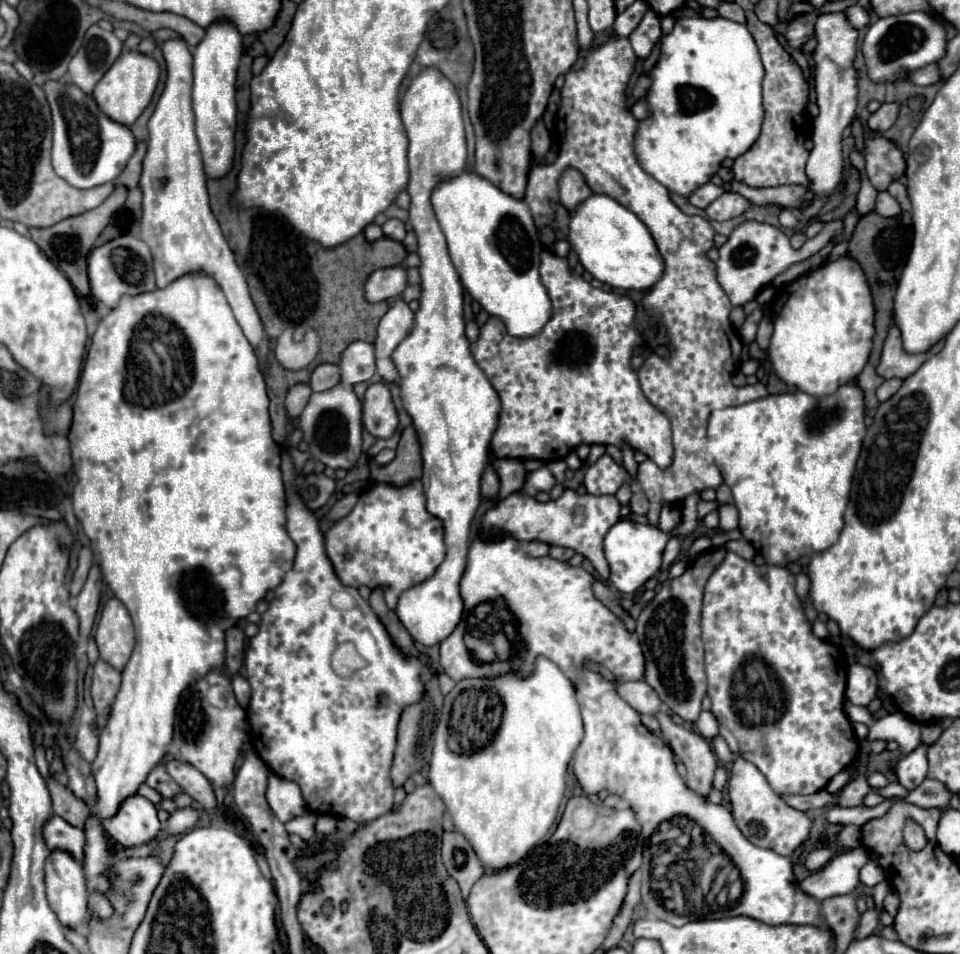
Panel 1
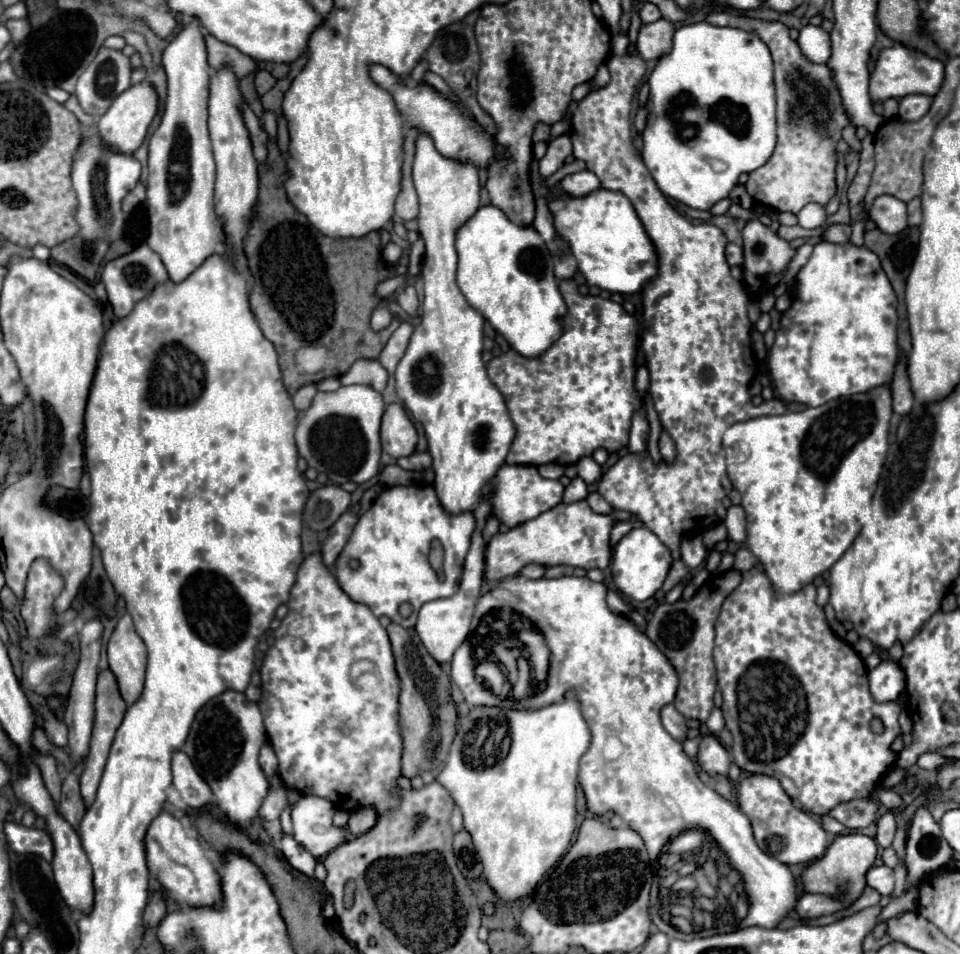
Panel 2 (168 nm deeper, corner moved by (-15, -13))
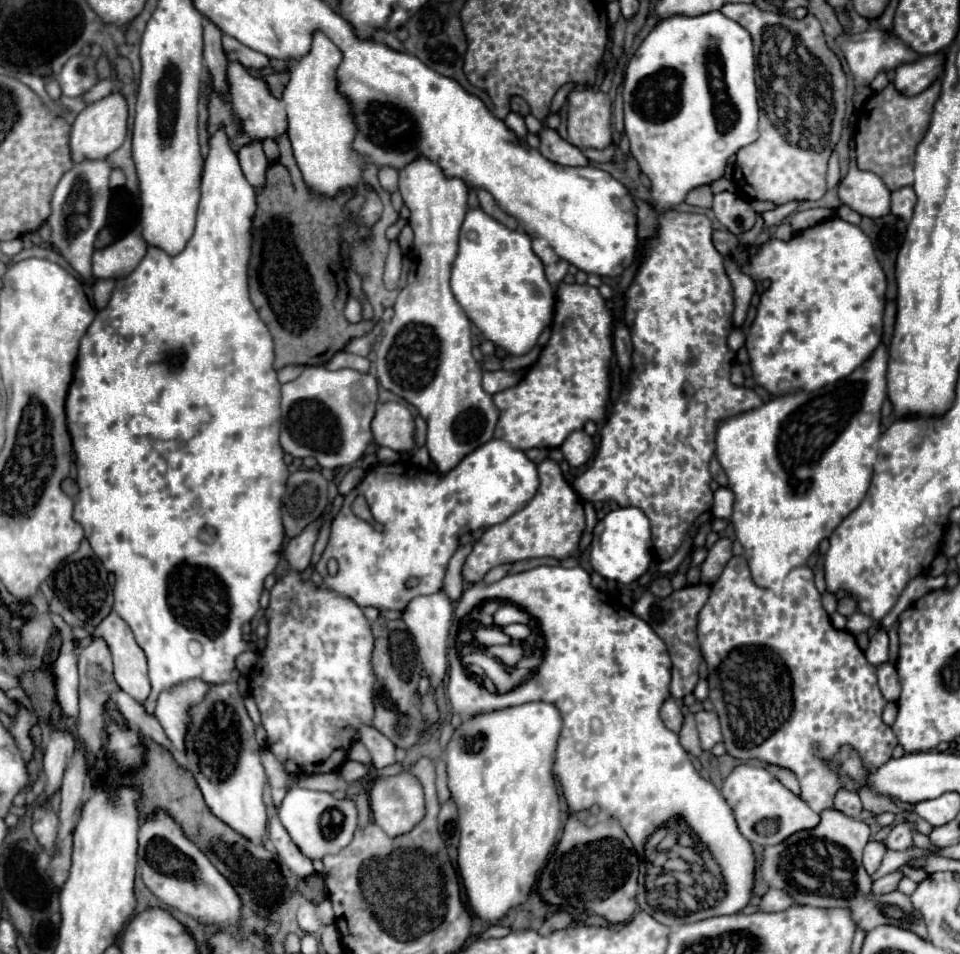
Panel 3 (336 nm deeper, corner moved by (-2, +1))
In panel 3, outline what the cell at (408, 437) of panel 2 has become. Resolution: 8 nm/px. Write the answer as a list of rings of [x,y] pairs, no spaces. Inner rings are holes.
[[[399,402],[377,404],[371,430],[379,446],[387,446],[395,452],[405,452],[413,448],[415,422],[407,406]]]

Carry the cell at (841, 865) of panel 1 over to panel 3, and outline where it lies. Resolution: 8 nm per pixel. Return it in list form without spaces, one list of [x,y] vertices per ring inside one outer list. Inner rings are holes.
[[[769,890],[763,898],[761,898],[761,912],[781,912],[787,910],[789,906],[793,906],[795,902],[791,902],[791,896],[785,890]]]

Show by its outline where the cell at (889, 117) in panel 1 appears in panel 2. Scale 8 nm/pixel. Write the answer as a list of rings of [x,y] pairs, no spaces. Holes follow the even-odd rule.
[[[908,94],[900,100],[898,116],[902,120],[920,120],[928,112],[932,100],[934,100],[932,96],[924,96],[924,94]]]

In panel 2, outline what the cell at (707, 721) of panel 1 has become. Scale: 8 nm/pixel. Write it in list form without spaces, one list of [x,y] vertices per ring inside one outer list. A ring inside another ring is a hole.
[[[714,708],[714,710],[710,712],[710,718],[706,720],[706,726],[710,728],[712,734],[718,734],[718,732],[724,728],[724,718],[722,718],[720,708]]]

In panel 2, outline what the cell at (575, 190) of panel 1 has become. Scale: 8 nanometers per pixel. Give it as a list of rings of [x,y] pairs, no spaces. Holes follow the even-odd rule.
[[[590,170],[568,174],[568,176],[564,176],[564,180],[560,184],[562,184],[564,192],[568,192],[570,196],[586,196],[592,190],[600,188],[598,176],[594,172],[590,172]]]

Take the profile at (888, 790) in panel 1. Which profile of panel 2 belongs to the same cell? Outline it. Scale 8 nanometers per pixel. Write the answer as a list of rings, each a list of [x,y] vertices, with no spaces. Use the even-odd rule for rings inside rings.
[[[850,800],[850,802],[838,804],[830,812],[830,816],[836,818],[838,822],[842,822],[846,828],[858,830],[858,828],[870,826],[872,820],[876,820],[878,808],[876,808],[876,804],[872,804],[872,800]]]

